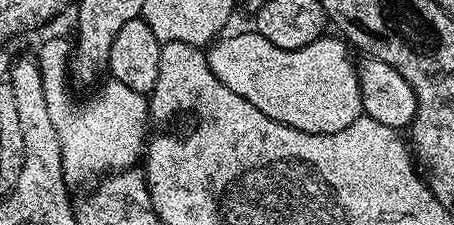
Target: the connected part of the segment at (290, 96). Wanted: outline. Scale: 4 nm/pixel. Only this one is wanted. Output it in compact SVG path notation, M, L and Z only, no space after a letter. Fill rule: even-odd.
M257 31L249 32L223 36L206 53L212 75L228 91L236 91L240 99L248 99L268 119L305 133L344 131L363 116L358 70L355 62L350 62L351 50L345 40L323 35L308 43L308 47L285 49L268 43Z

